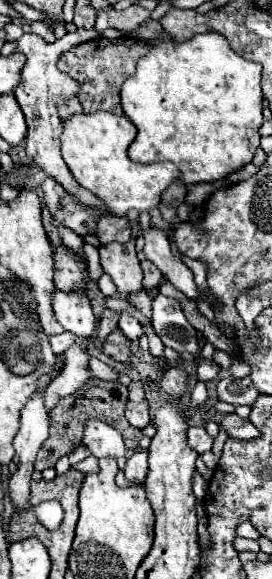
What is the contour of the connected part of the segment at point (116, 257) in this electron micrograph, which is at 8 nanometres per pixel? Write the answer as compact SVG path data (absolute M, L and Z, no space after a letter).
M131 239L127 245L107 243L99 247L101 267L107 275L111 275L123 297L137 293L143 289L143 273L135 253L135 241Z

